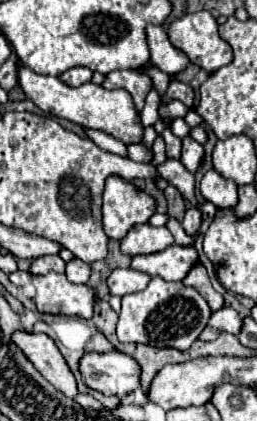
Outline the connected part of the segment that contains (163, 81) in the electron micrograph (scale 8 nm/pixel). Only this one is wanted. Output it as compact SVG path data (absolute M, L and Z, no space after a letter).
M145 65L144 67L139 68L139 70L152 79L153 84L156 86L156 90L161 97L169 86L170 76L161 72L153 65Z

